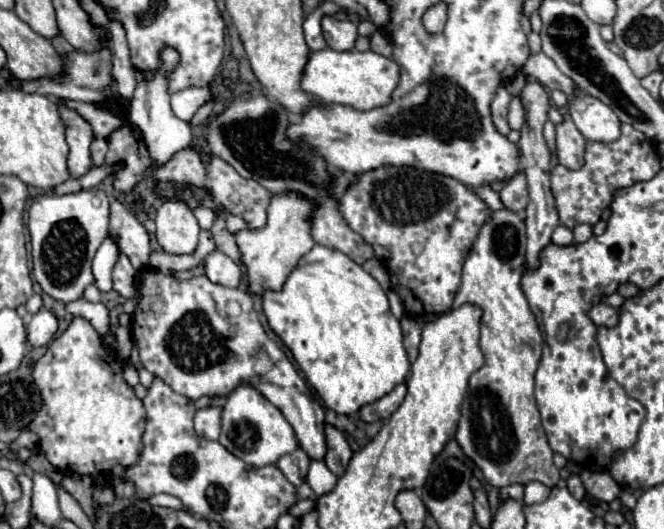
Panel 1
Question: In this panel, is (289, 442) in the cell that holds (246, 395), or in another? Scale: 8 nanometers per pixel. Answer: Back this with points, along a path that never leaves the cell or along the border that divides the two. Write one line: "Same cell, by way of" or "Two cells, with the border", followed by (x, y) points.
Same cell, by way of (246, 406), (279, 447)

